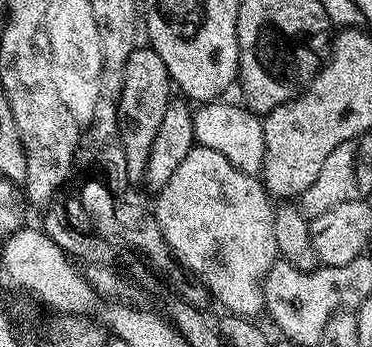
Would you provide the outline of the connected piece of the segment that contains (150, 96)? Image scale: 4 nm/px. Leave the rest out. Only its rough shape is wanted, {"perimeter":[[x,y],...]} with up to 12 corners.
{"perimeter":[[127,58],[117,100],[130,185],[140,185],[171,99],[163,58]]}

